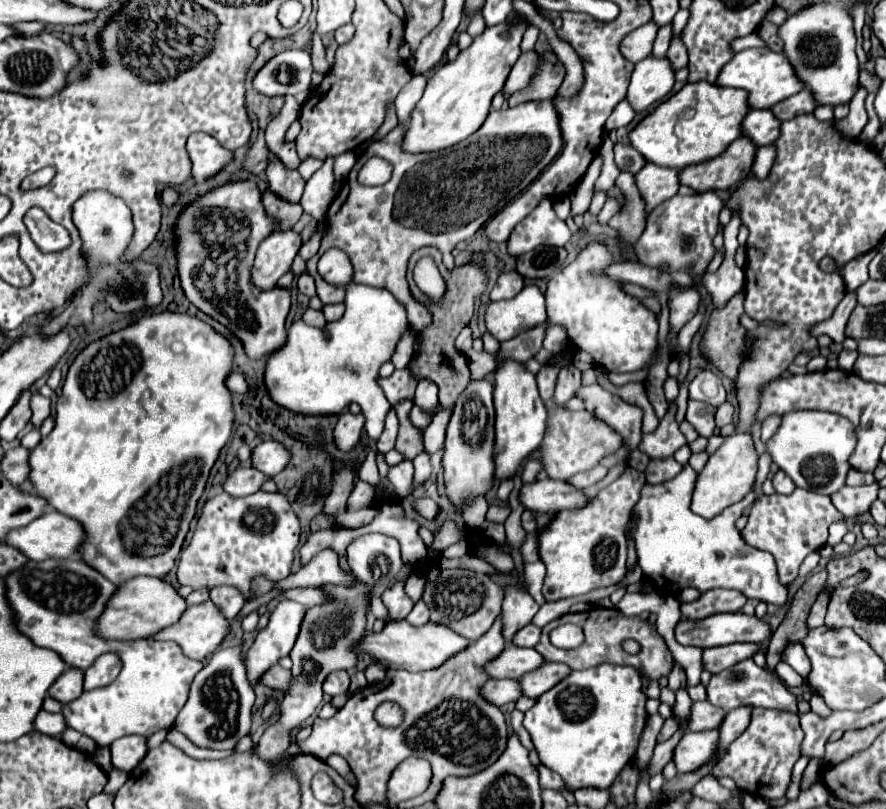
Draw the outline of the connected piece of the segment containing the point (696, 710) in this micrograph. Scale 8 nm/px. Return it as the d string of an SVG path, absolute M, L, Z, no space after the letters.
M708 700L706 702L692 702L690 714L688 714L688 730L698 732L698 730L712 730L718 728L720 722L724 720L726 712L718 706L712 706Z

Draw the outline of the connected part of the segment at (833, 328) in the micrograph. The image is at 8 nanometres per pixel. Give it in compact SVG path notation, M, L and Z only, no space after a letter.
M848 292L848 294L844 296L844 300L838 304L836 312L832 314L832 318L828 318L826 322L814 326L812 334L814 334L814 336L828 334L834 342L842 342L842 340L844 340L844 326L846 326L846 320L848 320L850 312L854 310L854 306L856 306L854 292Z

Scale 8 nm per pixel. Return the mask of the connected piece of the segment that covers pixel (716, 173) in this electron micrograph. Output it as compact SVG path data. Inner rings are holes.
M748 138L734 140L714 160L706 160L706 164L690 164L690 168L682 168L680 184L690 186L694 192L706 190L728 190L742 182L752 168L756 146Z

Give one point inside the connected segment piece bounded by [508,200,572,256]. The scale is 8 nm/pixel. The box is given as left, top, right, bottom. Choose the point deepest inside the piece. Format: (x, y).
(542, 228)

